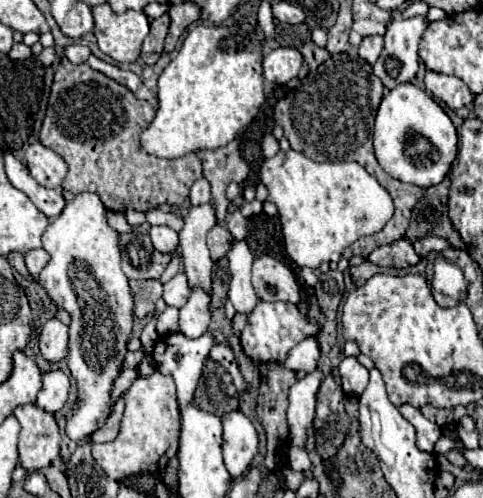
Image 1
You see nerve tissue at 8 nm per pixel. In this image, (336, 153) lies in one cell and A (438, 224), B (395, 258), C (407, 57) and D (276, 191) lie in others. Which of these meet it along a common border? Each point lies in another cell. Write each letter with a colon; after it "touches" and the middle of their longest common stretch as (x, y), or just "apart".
A: touches (412, 211)
B: touches (384, 245)
C: touches (378, 77)
D: touches (367, 173)

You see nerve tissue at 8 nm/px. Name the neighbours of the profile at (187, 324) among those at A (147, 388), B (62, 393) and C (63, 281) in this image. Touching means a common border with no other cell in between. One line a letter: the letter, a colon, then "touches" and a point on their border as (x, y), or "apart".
A: apart
B: apart
C: apart

